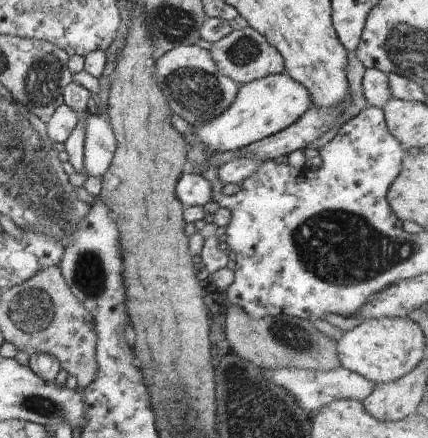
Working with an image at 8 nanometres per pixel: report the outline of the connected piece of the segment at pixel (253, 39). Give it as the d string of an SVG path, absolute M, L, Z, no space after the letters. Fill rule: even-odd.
M252 27L233 30L218 42L213 43L209 52L214 64L218 66L218 72L222 76L234 80L238 85L264 78L265 76L282 74L286 70L282 54L258 30L254 30Z

